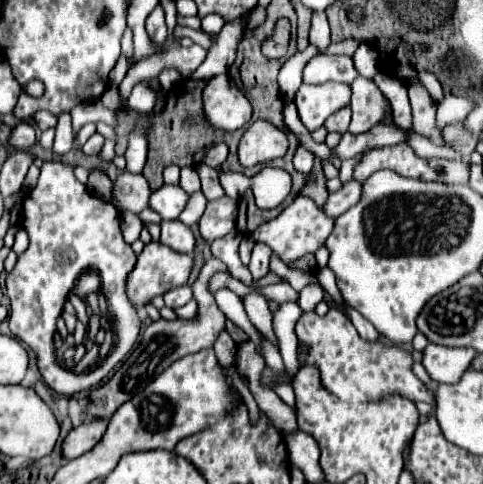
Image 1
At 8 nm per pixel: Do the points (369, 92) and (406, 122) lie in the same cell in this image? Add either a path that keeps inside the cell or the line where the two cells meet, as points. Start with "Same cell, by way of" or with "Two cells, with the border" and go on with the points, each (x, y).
Two cells, with the border (373, 79), (376, 86), (382, 91), (382, 94), (389, 100), (391, 113)

